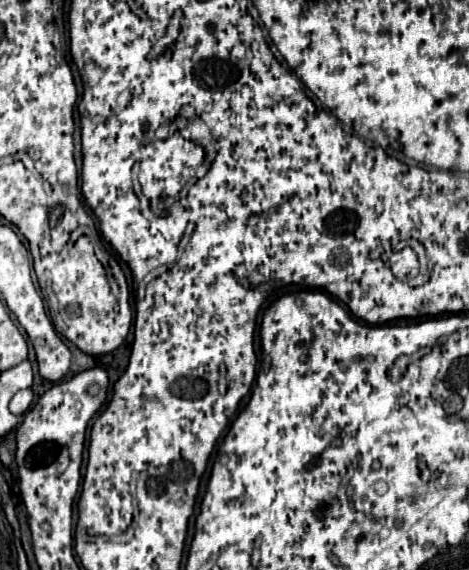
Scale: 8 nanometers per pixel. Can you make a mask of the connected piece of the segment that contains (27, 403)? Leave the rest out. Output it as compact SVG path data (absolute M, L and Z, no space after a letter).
M31 388L19 390L11 399L9 410L15 416L21 416L21 414L25 414L31 408L31 402L33 402L33 390Z

